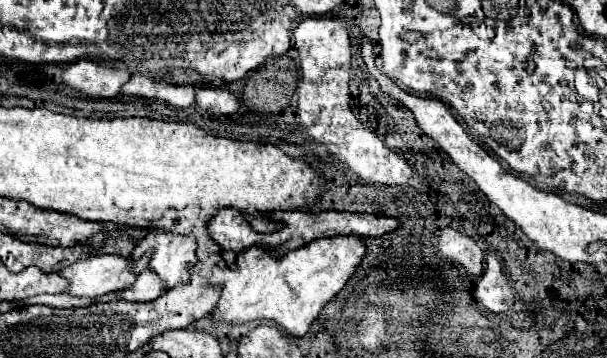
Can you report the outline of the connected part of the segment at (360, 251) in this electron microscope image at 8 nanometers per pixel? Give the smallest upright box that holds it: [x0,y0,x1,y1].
[213,235,367,337]

